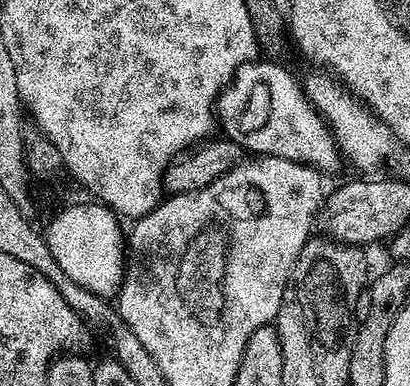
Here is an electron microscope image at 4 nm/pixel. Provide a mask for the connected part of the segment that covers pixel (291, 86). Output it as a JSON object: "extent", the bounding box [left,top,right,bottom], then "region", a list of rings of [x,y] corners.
{"extent":[216,60,340,172],"region":[[[274,60],[245,62],[230,79],[216,103],[216,122],[221,133],[254,156],[288,158],[304,162],[319,172],[334,170],[340,163],[334,133],[306,99],[306,91]]]}

